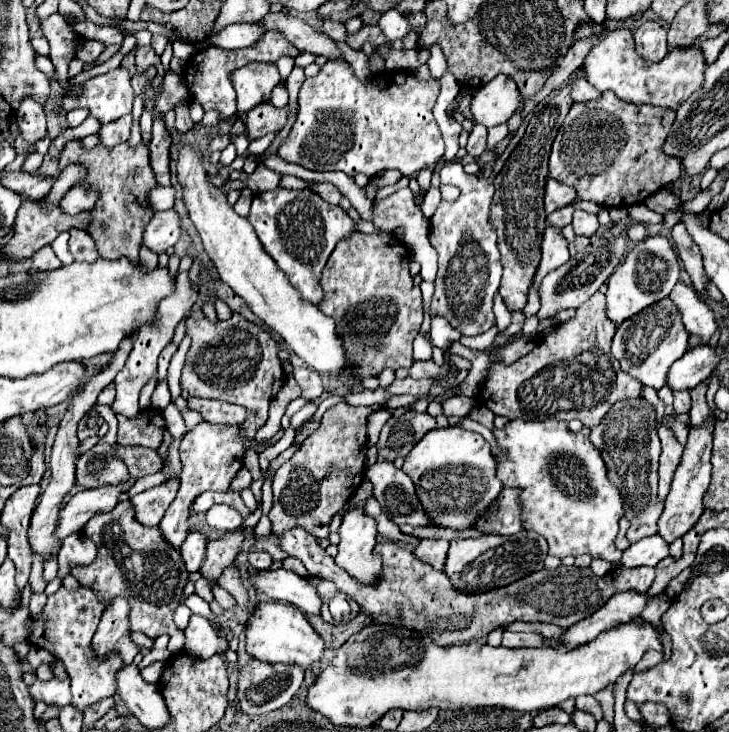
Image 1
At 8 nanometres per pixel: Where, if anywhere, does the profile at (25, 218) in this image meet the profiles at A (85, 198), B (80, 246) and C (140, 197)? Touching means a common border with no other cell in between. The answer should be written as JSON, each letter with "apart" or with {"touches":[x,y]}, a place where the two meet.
{"A":{"touches":[69,214]},"B":{"touches":[76,227]},"C":{"touches":[89,218]}}

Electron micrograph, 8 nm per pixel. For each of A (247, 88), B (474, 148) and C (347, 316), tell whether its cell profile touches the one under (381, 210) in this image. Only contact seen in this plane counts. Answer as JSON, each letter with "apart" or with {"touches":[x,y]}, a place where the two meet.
{"A":"apart","B":"apart","C":{"touches":[407,249]}}

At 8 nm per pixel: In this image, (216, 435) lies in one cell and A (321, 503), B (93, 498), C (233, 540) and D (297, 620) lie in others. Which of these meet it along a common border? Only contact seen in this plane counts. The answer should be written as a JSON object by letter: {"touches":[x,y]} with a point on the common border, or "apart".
{"A":"apart","B":"apart","C":"apart","D":"apart"}

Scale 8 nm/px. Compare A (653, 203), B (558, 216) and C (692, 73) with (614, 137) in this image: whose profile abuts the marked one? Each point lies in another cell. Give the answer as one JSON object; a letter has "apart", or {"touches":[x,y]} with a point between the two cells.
{"A":{"touches":[652,194]},"B":{"touches":[590,202]},"C":{"touches":[638,103]}}

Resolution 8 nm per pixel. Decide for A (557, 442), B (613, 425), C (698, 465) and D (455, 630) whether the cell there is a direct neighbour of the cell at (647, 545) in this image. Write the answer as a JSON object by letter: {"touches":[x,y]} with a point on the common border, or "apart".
{"A":{"touches":[619,559]},"B":{"touches":[643,537]},"C":{"touches":[663,537]},"D":{"touches":[634,566]}}

